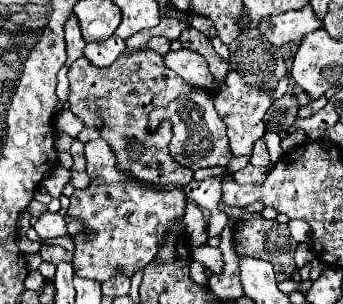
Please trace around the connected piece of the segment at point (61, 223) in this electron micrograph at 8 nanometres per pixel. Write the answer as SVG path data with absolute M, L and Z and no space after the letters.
M45 212L43 216L39 216L37 224L33 226L39 234L41 240L49 240L49 238L59 238L59 236L67 236L67 230L65 230L65 220L63 216L57 212L57 214L51 214L51 212Z

